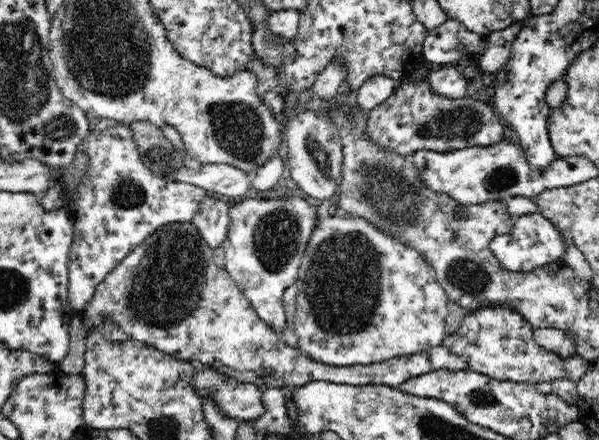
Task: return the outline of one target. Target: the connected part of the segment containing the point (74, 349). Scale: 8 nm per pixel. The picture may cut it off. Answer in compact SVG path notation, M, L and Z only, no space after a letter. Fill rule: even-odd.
M80 313L74 316L74 320L70 322L69 332L69 351L65 358L57 363L57 368L68 376L82 376L85 366L87 332Z

